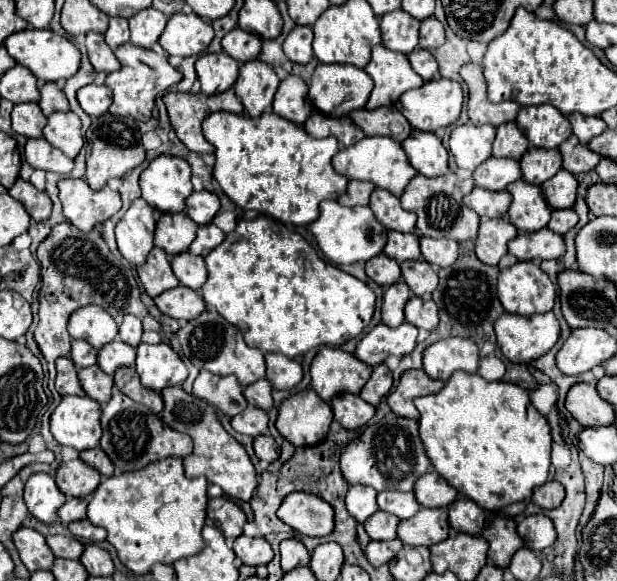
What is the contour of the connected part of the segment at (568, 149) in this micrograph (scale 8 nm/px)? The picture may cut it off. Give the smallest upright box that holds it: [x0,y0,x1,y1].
[559,135,601,175]

